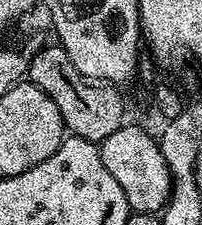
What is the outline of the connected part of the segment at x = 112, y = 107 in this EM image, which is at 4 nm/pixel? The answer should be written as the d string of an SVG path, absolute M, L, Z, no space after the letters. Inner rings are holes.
M48 43L30 60L28 80L39 87L59 107L66 130L74 137L94 143L107 139L126 120L125 101L116 84L102 83L82 75L79 67L71 63L71 55L59 43Z

